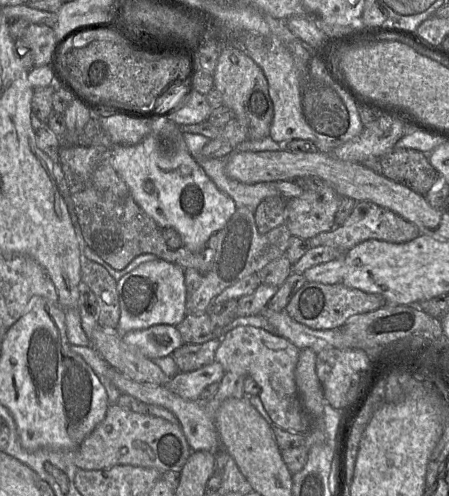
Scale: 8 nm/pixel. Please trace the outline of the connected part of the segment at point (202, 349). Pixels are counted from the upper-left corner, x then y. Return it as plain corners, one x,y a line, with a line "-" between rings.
213,339
202,344
183,344
171,356
180,372
192,372
214,362
219,345
219,339

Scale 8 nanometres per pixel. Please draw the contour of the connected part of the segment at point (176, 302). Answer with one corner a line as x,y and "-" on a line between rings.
162,259
145,262
122,276
117,282
120,334
154,325
176,326
186,317
186,285
184,269

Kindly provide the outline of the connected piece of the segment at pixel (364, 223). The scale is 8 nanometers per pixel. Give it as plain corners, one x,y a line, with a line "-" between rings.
359,201
356,203
351,215
341,226
335,226
331,231
322,232
308,239
310,248
329,246
347,252
357,244
371,239
390,243
409,242
421,235
418,227
397,215
391,210
383,208
373,202

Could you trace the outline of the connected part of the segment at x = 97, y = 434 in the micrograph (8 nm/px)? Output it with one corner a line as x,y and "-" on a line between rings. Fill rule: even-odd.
110,404
105,418
75,450
75,464
82,470
102,470
116,465
153,468
164,473
181,471
192,450
179,424
150,414
139,414

